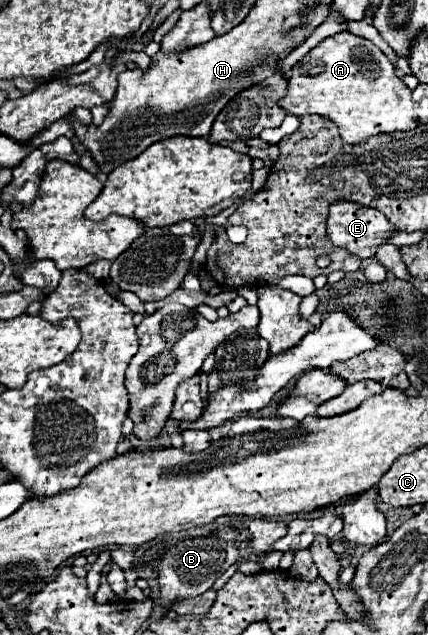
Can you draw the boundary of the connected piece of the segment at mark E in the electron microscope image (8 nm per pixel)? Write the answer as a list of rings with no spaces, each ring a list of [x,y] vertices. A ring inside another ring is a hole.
[[[337,199],[329,205],[329,215],[327,215],[327,239],[335,245],[335,247],[343,247],[349,253],[357,255],[359,259],[369,259],[375,255],[377,245],[385,243],[383,237],[387,237],[389,233],[393,233],[395,227],[385,219],[385,215],[381,215],[379,211],[375,211],[373,207],[363,207],[355,201],[347,201],[347,199]]]

